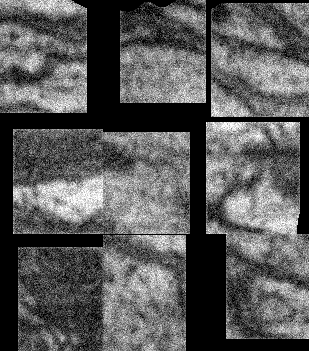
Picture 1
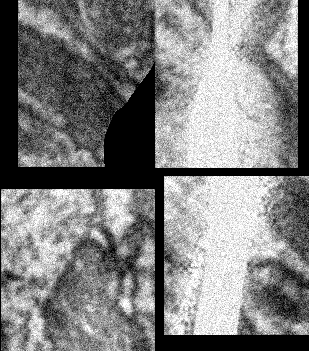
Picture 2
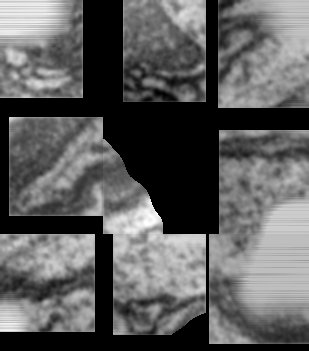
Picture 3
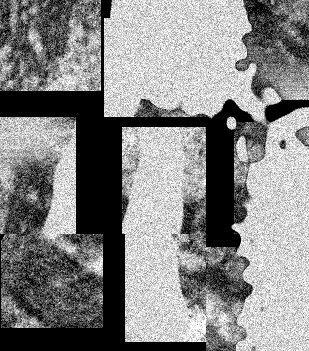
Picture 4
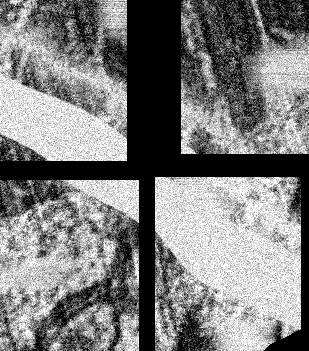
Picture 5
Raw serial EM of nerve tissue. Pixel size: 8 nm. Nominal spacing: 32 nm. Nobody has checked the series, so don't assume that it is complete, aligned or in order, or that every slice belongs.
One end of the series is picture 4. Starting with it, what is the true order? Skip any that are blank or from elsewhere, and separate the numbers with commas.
4, 1, 3, 2, 5

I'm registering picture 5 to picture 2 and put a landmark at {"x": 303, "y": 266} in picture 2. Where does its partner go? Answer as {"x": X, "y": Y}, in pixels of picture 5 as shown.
{"x": 256, "y": 11}

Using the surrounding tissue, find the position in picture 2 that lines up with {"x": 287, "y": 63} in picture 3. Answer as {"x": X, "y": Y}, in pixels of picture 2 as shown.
{"x": 182, "y": 225}

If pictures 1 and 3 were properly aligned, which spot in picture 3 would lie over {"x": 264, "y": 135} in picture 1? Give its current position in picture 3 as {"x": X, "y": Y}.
{"x": 300, "y": 159}

